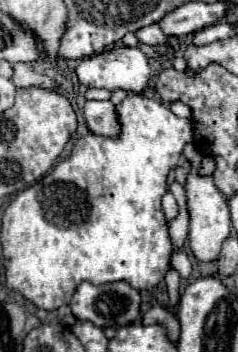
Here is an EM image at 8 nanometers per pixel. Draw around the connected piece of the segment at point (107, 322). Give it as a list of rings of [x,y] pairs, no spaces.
[[[81,282],[69,306],[77,320],[93,322],[99,328],[119,328],[137,320],[141,296],[127,282],[111,282],[103,286]]]

